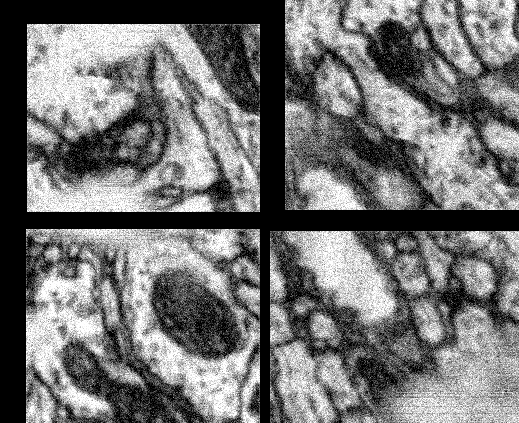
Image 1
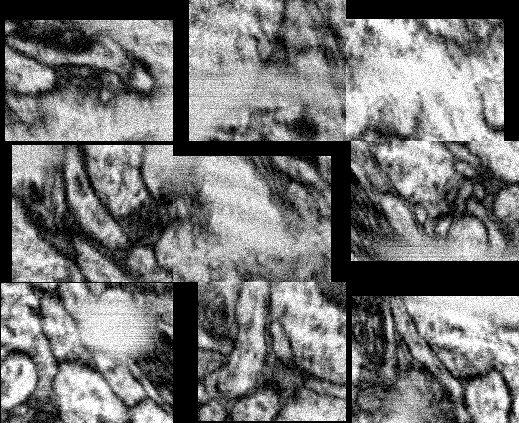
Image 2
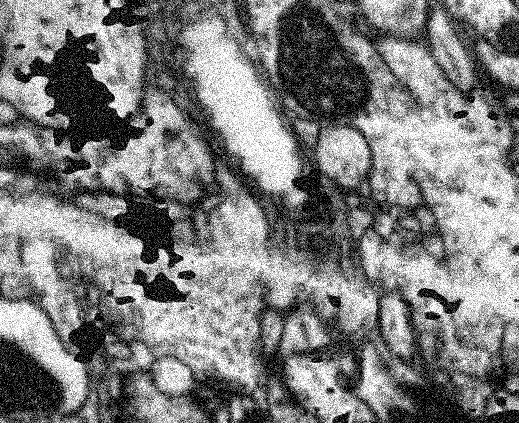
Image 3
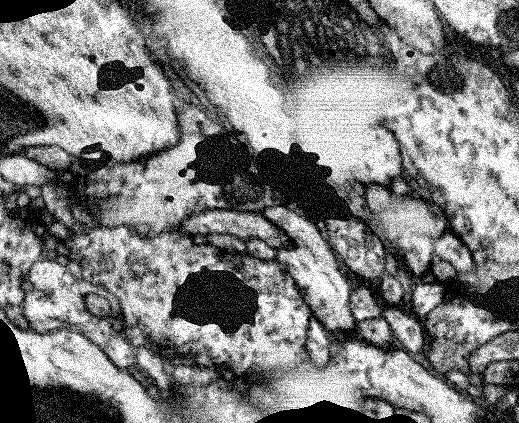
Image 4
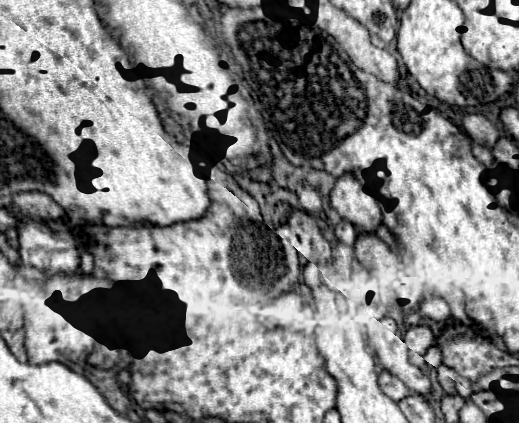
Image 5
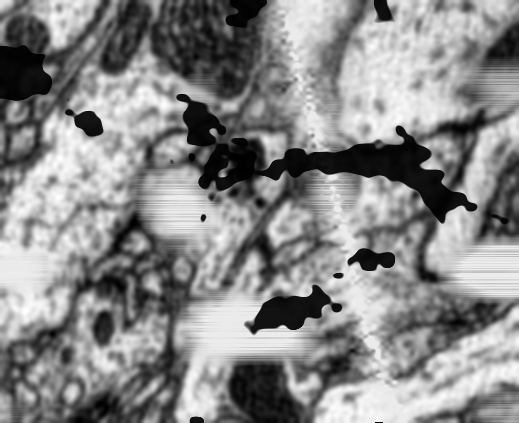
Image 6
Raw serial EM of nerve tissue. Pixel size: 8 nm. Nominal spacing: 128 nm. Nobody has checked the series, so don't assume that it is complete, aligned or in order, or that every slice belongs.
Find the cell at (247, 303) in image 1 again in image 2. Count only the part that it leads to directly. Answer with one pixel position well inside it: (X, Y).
(60, 328)

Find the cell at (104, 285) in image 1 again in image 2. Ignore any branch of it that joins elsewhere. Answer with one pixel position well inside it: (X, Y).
(241, 373)

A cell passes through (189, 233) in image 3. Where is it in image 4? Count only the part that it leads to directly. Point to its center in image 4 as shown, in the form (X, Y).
(258, 248)

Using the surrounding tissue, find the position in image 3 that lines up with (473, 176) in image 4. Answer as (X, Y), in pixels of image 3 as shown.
(445, 161)

